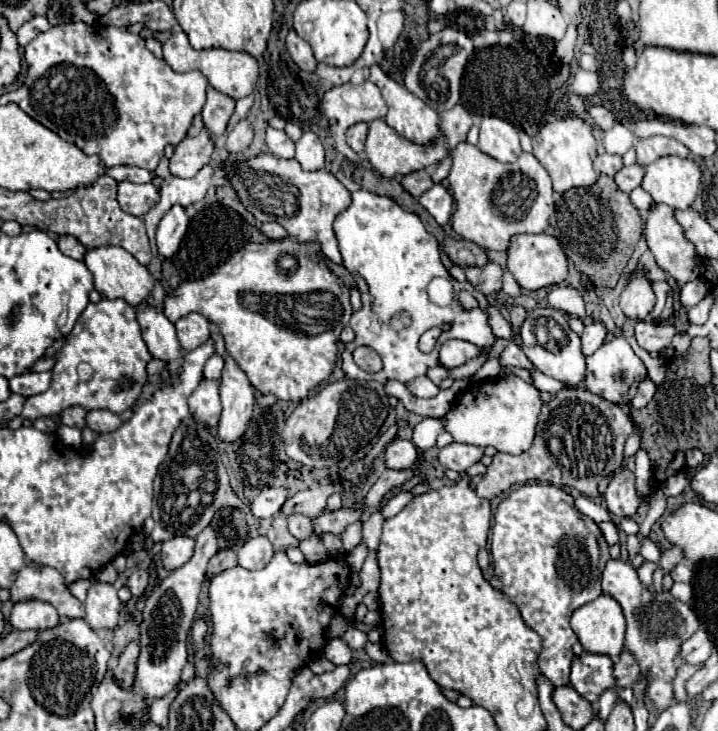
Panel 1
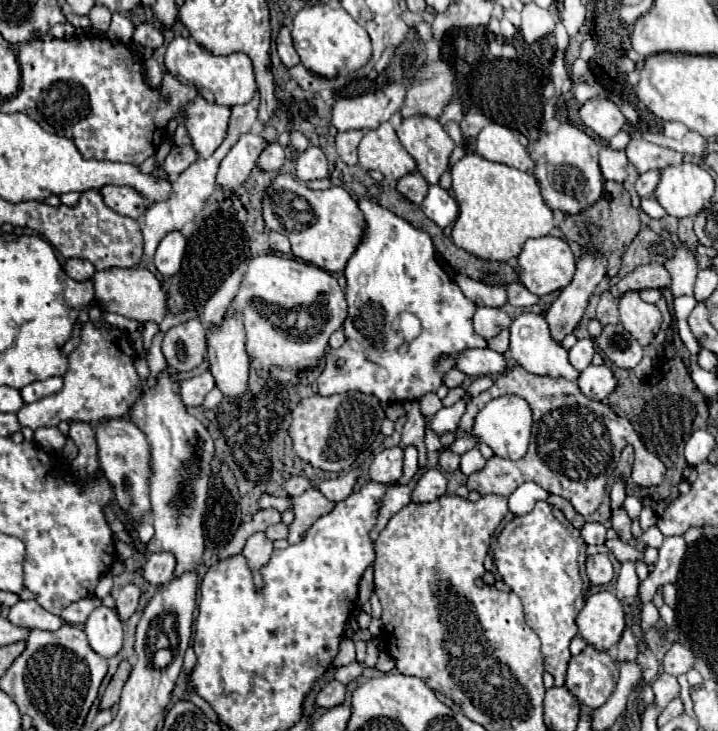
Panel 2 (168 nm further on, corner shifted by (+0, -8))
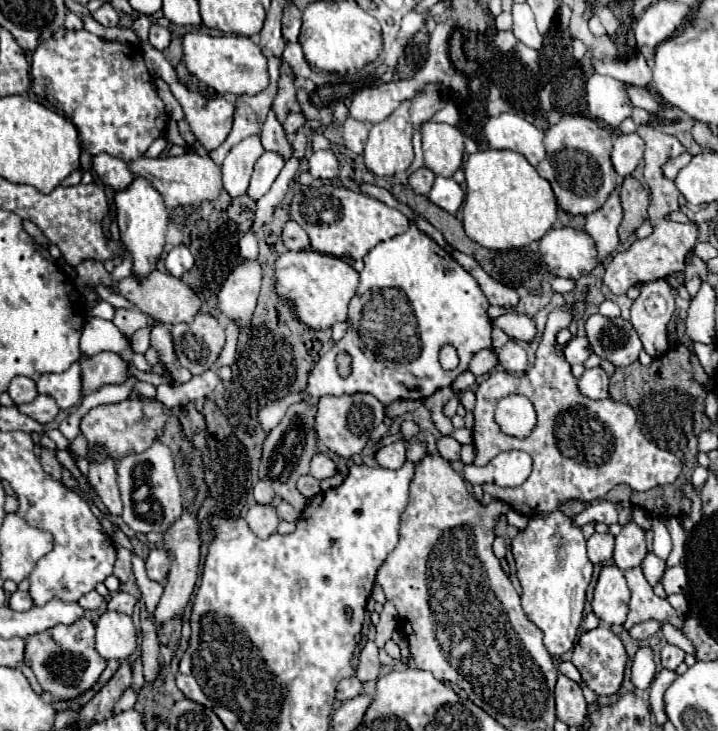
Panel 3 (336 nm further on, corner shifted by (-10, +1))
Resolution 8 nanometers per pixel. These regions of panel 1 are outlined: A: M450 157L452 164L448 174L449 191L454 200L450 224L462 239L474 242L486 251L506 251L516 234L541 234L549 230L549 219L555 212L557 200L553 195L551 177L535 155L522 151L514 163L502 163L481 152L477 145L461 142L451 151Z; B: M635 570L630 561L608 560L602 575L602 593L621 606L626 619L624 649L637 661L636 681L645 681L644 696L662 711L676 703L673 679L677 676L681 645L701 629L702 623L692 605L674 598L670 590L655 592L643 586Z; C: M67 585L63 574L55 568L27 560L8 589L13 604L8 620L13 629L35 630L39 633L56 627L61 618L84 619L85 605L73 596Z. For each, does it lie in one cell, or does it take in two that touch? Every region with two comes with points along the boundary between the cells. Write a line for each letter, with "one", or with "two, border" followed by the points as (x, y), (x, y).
A: one
B: one
C: two, border (13, 605), (17, 601), (24, 601), (26, 599), (47, 601), (61, 617)

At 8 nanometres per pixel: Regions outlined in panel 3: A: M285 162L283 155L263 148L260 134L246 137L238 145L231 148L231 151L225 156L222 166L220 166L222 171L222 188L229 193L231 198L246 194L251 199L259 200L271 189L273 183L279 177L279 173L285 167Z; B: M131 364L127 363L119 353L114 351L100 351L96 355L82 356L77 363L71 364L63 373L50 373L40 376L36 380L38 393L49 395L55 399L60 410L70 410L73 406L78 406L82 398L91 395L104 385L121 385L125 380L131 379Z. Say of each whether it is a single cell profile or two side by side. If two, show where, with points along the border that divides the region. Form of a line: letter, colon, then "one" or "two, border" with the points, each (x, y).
A: two, border (266, 150), (253, 165), (246, 193)
B: two, border (78, 362), (81, 380), (82, 397)

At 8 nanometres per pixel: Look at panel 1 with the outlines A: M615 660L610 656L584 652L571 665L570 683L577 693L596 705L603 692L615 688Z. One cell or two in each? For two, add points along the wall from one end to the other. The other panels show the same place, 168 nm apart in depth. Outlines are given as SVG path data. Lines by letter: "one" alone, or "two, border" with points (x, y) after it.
A: one

